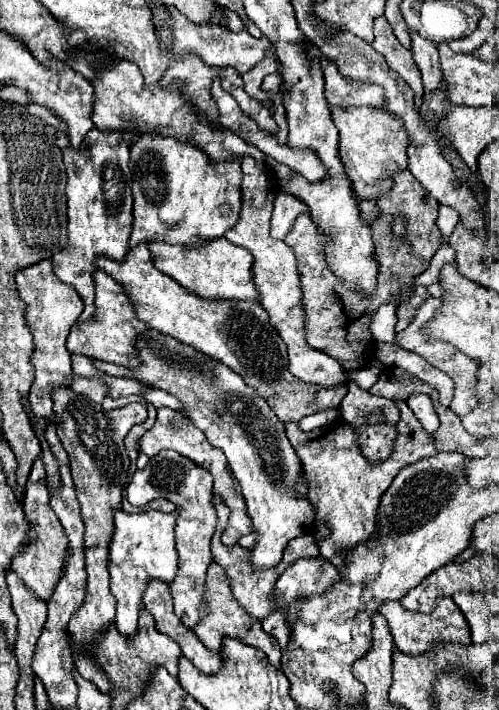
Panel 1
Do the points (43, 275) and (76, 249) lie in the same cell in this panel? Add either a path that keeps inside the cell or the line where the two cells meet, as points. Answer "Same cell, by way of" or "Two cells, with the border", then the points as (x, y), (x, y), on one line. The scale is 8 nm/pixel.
Two cells, with the border (52, 259), (55, 275), (61, 281), (75, 288), (85, 304), (84, 311), (79, 319), (77, 319), (76, 324)

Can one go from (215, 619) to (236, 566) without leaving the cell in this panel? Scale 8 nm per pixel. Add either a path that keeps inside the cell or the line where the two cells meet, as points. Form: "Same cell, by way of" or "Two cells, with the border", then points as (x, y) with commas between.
Two cells, with the border (214, 560), (224, 570), (227, 570), (228, 578), (231, 580), (232, 592), (235, 594), (236, 600), (239, 601), (242, 607), (245, 607), (248, 613)

